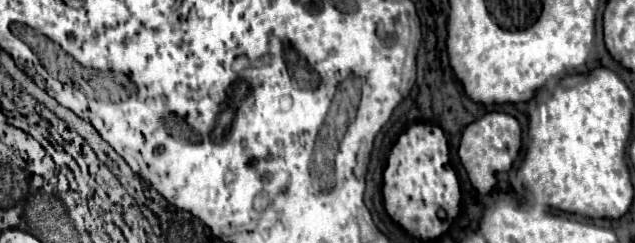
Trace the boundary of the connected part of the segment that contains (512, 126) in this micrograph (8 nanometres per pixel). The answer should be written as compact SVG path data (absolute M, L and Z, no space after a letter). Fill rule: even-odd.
M489 112L481 120L475 120L465 128L465 132L461 136L461 144L459 144L459 158L461 158L463 168L469 174L471 184L481 194L489 194L493 190L493 186L497 184L497 174L511 170L513 162L519 156L519 150L521 150L519 122L509 114Z

